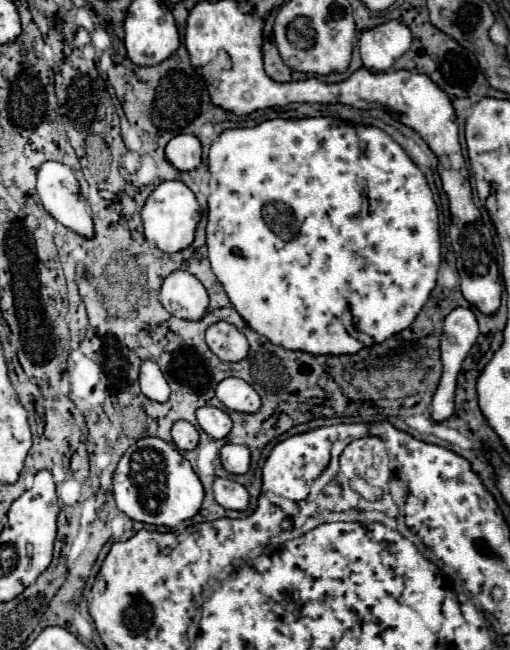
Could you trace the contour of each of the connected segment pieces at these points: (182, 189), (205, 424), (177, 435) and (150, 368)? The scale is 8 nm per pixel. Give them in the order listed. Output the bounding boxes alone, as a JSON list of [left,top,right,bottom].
[[142,181,202,253],[196,407,232,439],[172,421,200,451],[140,361,170,403]]

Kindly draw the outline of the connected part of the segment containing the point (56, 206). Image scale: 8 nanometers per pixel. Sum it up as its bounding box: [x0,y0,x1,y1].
[38,161,94,239]

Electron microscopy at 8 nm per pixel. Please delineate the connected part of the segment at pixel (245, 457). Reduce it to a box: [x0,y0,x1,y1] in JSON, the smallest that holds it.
[220,443,250,475]

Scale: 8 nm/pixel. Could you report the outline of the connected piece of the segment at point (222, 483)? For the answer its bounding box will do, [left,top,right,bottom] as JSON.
[214,477,250,511]

